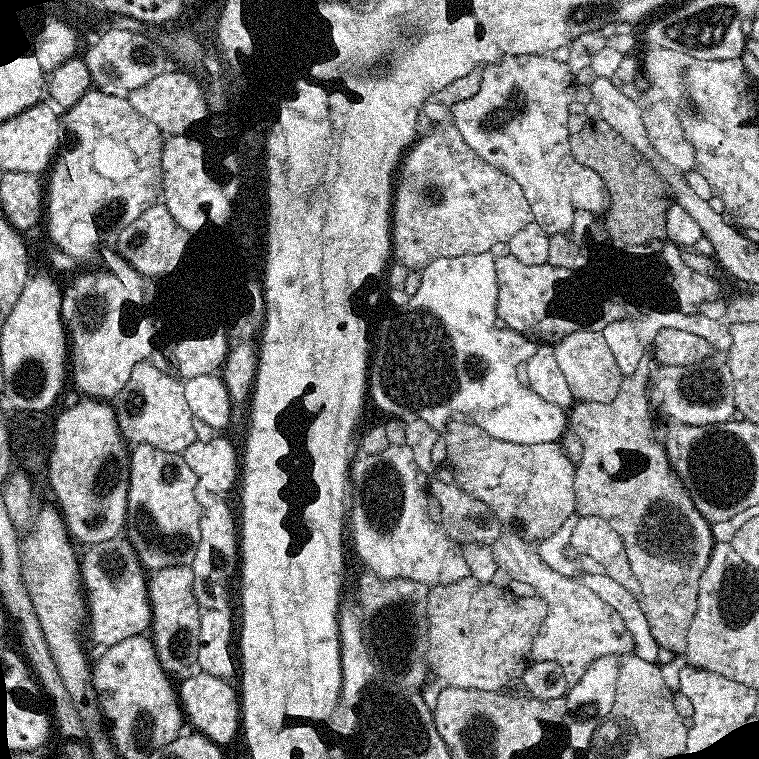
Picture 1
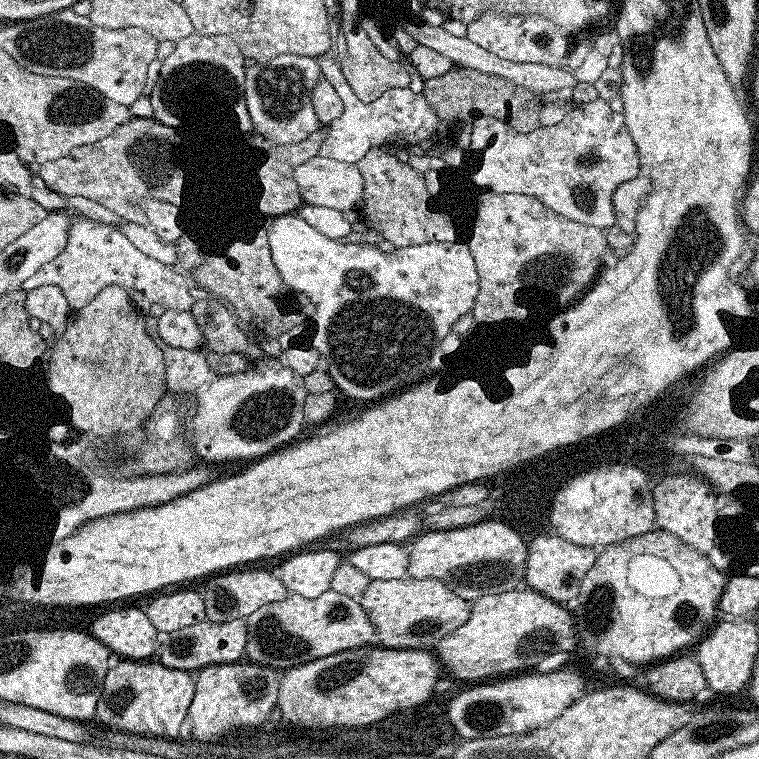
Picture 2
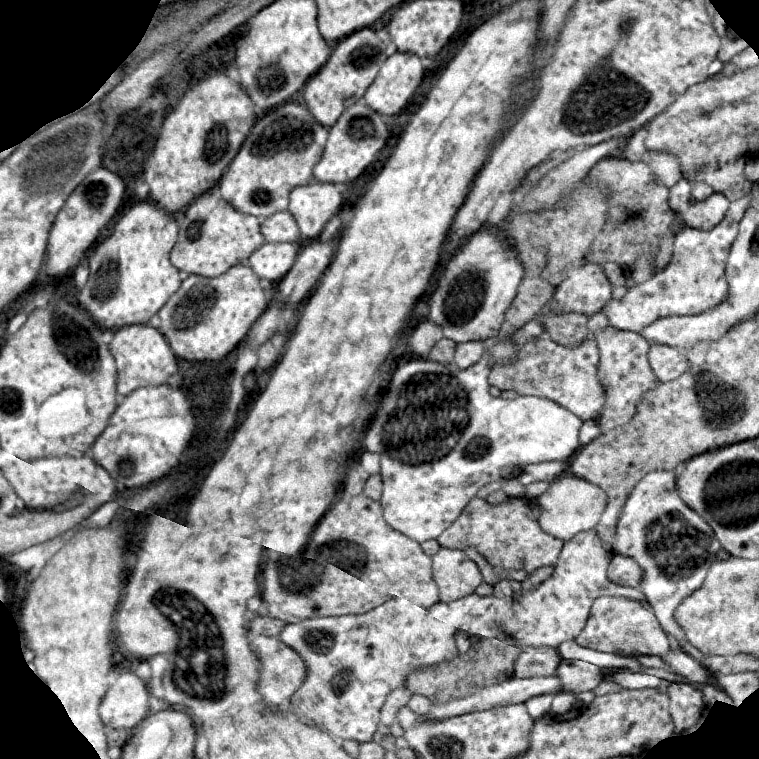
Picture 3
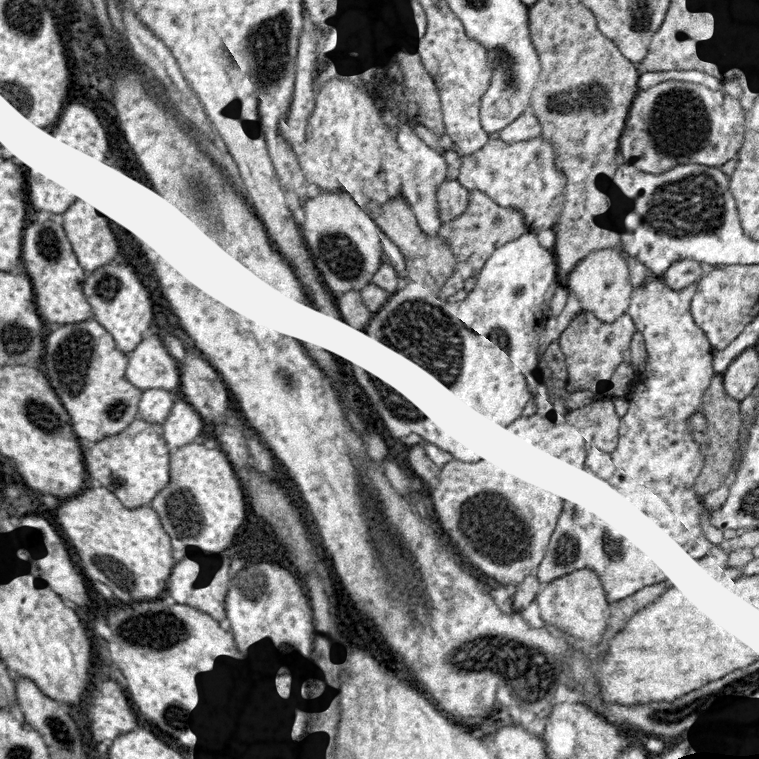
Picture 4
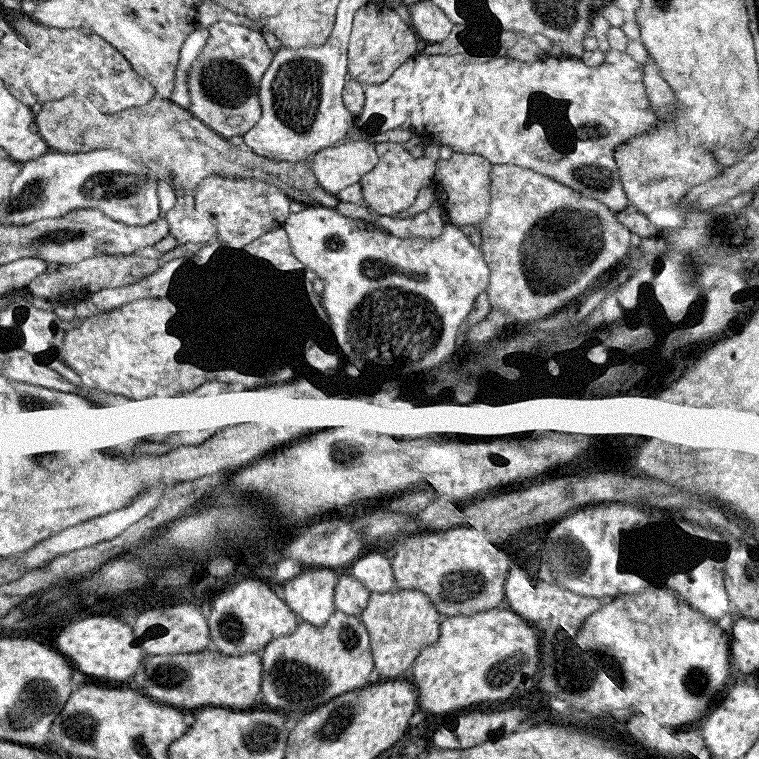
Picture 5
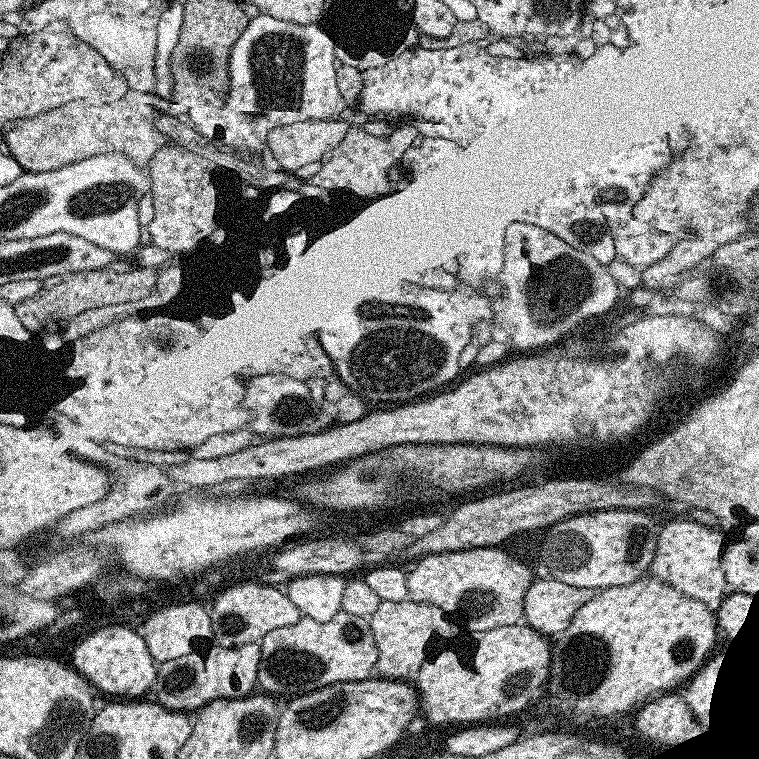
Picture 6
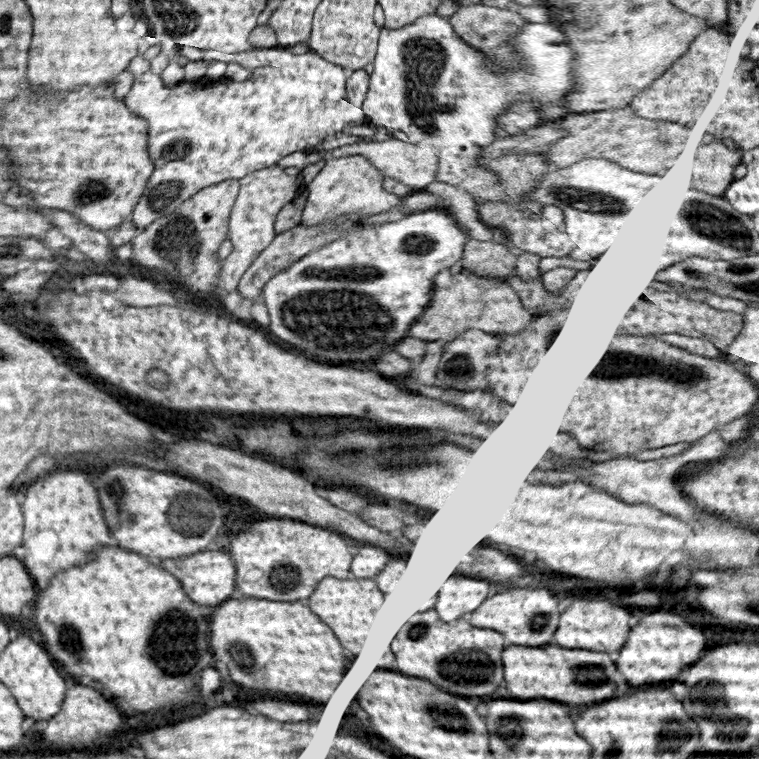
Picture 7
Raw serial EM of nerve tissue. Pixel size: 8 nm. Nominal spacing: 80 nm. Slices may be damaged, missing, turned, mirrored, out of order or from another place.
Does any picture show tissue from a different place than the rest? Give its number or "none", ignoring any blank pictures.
none

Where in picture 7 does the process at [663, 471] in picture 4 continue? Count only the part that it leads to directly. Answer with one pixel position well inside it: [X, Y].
[202, 134]

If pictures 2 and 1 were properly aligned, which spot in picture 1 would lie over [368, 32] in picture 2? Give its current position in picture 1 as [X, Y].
[730, 279]

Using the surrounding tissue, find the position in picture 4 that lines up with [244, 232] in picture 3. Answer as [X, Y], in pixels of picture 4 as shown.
[143, 439]

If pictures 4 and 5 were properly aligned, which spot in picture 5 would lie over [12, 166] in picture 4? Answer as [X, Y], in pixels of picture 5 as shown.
[82, 689]

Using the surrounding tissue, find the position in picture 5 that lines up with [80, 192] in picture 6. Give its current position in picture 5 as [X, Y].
[106, 174]

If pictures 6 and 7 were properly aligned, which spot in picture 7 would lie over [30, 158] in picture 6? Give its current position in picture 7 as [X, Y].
[717, 181]

